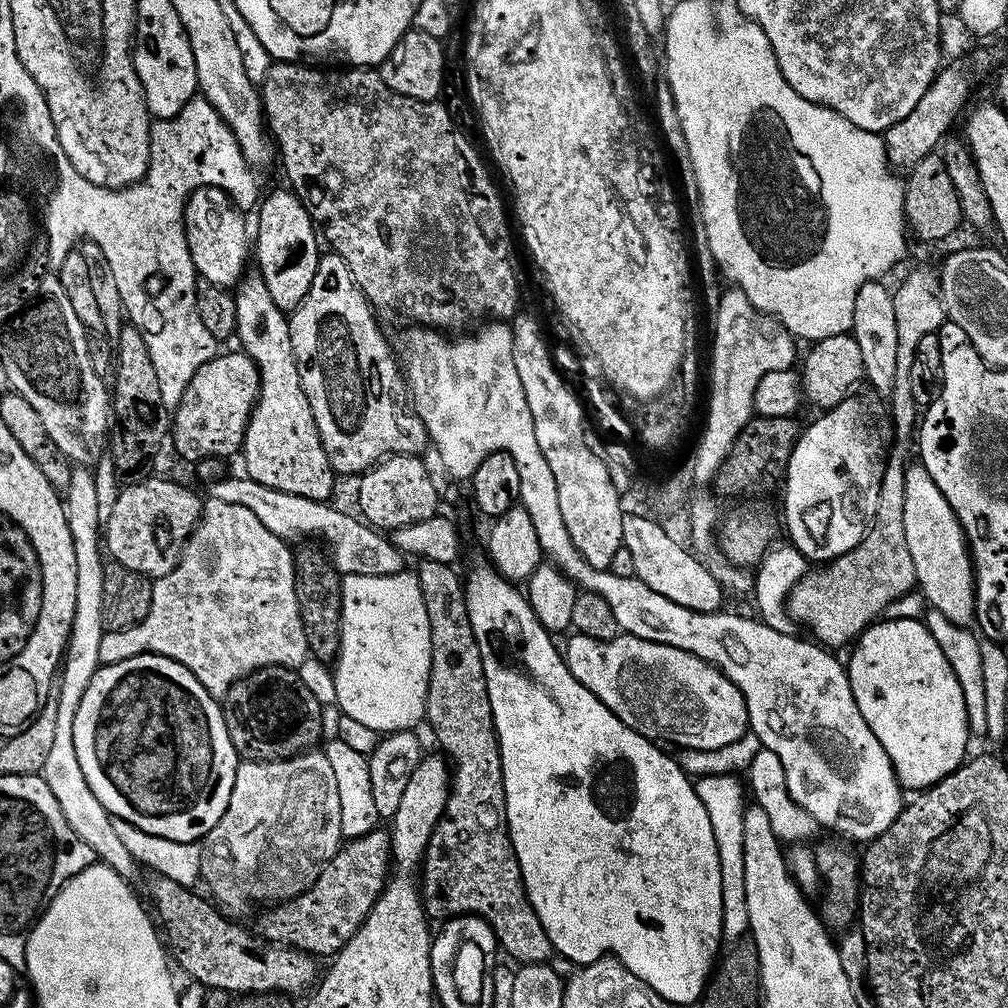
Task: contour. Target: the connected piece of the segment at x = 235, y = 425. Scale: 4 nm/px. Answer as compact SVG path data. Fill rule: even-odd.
M244 351L224 352L207 360L190 378L182 398L170 416L172 446L177 457L195 462L211 456L232 458L244 447L244 435L252 408L260 397L260 375Z

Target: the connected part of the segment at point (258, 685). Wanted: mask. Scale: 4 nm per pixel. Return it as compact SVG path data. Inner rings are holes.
M271 664L245 676L222 698L224 721L237 757L245 760L285 760L315 749L324 732L325 709L310 694L299 671Z

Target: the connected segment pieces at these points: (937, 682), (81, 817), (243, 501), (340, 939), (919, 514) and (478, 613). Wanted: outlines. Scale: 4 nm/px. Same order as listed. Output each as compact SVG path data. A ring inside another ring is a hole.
M881 619L860 633L852 650L846 667L854 702L874 730L874 738L882 742L901 789L930 788L959 768L966 759L970 735L966 702L927 623Z
M73 467L70 486L63 493L62 500L66 522L70 526L70 538L74 542L78 590L74 598L74 622L68 635L68 647L64 650L62 667L58 672L58 718L55 721L54 743L47 755L42 775L46 786L50 786L50 794L58 798L58 806L62 806L66 822L70 822L70 830L74 830L74 834L86 842L88 849L94 850L97 861L113 868L123 880L136 882L142 871L141 865L118 838L112 817L102 802L94 798L94 790L86 786L86 774L82 774L82 766L74 750L74 714L78 714L78 706L82 703L82 694L86 694L86 686L90 686L90 678L94 678L102 666L98 646L102 644L105 634L102 626L102 582L106 560L102 555L102 523L98 518L97 491L91 467Z
M225 478L209 485L209 497L222 502L237 504L238 506L246 506L246 510L250 510L250 514L254 514L258 518L258 522L262 522L262 526L266 526L266 530L273 532L279 540L288 542L291 541L291 536L321 536L325 544L323 544L323 547L326 549L332 565L336 567L336 571L340 573L341 577L385 576L386 574L398 574L405 571L406 564L404 563L406 563L406 557L404 553L399 552L392 545L391 539L385 533L383 536L382 533L375 532L374 529L367 528L364 524L359 524L359 522L364 522L357 519L355 515L352 517L350 513L343 512L340 508L328 508L332 506L329 506L322 500L302 498L298 494L286 494L282 490L274 490L270 486L262 486L262 482L254 482L247 478L241 478L241 480L232 479Z
M373 830L364 836L354 837L341 843L339 850L330 858L330 862L318 874L313 882L301 896L287 903L276 902L271 905L269 912L264 912L256 920L255 935L262 940L268 940L272 944L284 944L288 948L297 948L308 952L317 958L335 957L336 953L350 942L350 938L364 925L368 911L374 906L374 902L384 891L384 885L390 879L390 861L392 858L392 842L387 831Z
M919 462L906 467L906 502L902 506L902 527L906 530L906 547L914 562L918 591L952 624L968 626L976 614L976 577L964 530L952 507L938 490L930 470Z
M483 563L474 565L469 570L468 576L466 572L466 579L464 580L466 610L470 614L470 626L474 626L474 638L478 638L478 650L482 654L482 670L486 674L486 690L490 694L490 710L492 711L492 721L496 727L496 741L500 743L500 761L502 762L502 778L504 779L504 813L508 819L508 833L516 851L516 860L520 864L520 873L524 879L524 888L528 892L528 901L532 903L532 909L536 912L536 917L542 922L542 926L550 938L553 949L557 953L561 952L566 959L573 960L573 965L583 966L593 964L594 961L601 959L602 954L611 953L621 964L625 964L638 979L646 982L646 986L653 988L658 995L669 1000L673 1006L692 1003L692 1005L695 1005L703 997L704 989L714 971L714 965L718 960L716 951L719 950L720 944L722 945L722 937L724 935L724 927L722 926L722 870L718 862L718 846L714 842L714 830L710 830L710 817L706 814L706 806L702 806L702 802L696 793L695 783L679 767L671 755L668 757L662 749L655 748L655 746L660 746L653 743L649 737L638 734L633 728L623 724L593 692L586 690L586 686L582 686L582 682L578 682L578 678L574 678L574 674L570 674L568 664L564 660L563 651L558 647L558 644L556 648L555 642L552 641L555 640L553 633L549 632L547 628L542 627L540 621L536 619L534 610L528 604L527 595L521 589L519 592L516 589L519 587L513 581L507 580L502 573L496 571L491 563Z

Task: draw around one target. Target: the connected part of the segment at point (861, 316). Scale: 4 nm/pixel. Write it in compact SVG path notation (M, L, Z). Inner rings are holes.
M868 280L854 298L852 337L858 342L864 367L863 379L873 393L881 398L894 390L894 373L898 370L898 325L894 318L894 302L890 288L880 280Z

